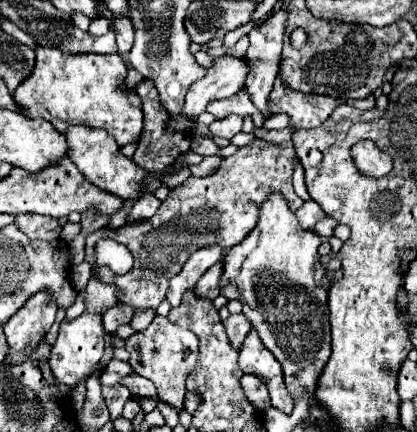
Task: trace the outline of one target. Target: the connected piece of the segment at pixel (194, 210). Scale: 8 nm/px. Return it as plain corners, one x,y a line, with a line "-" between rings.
256,139
252,145
248,147
240,147
232,157
222,159
222,165
208,177
196,179
196,177
188,177
180,187
176,187
174,191
170,191
170,195
166,197
166,201
160,205
160,209
156,211
156,217
150,221
140,221
140,223
126,223
124,227
120,227
118,231
108,231
108,229
98,229
96,233
86,237
86,261
96,267
96,243
104,237
114,239
116,243
122,243
124,247
130,249
130,253
134,255
134,267
126,273
126,275
116,275
112,273
108,267
100,267
98,269
98,277
104,283
112,283
120,289
120,303
126,303
130,307
148,307
148,309
156,309
164,299
166,299
166,289
168,289
168,281
182,269
182,265
186,263
186,259
200,247
206,247
208,243
218,243
222,249
230,249
236,243
240,243
248,231
252,231
252,227
256,225
258,219
258,205
272,193
278,191
284,195
284,199
288,201
288,207
292,211
296,211
304,201
294,193
292,189
292,167
298,163
296,153
294,153
294,145
292,141
282,143
282,145
270,145
262,139

